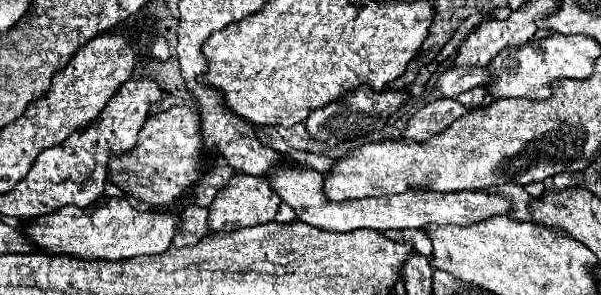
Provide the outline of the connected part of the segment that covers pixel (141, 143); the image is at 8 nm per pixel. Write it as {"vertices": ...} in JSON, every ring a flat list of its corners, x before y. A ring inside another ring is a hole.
{"vertices":[[170,107,168,111,150,115,138,133,136,145,128,153,112,155,108,159,108,181,124,183,130,177,142,177,142,197,146,203,166,203,182,195,186,185,200,179,204,173,202,163,202,137,200,117,188,107],[154,185,158,189,154,189],[160,195,160,197,154,197]]}

